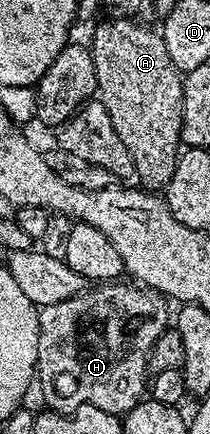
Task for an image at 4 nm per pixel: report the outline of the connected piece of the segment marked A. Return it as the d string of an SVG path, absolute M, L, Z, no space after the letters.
M111 17L96 29L89 46L97 73L98 102L105 105L117 137L133 157L135 179L144 188L163 189L181 154L183 75L173 65L162 34L139 23L131 17Z

